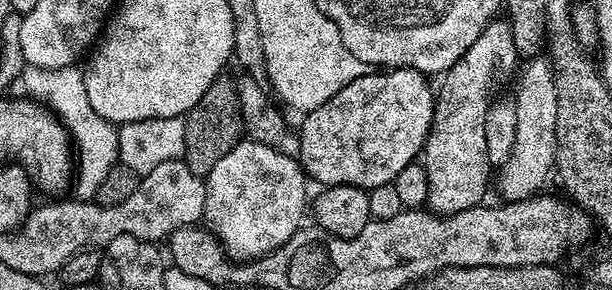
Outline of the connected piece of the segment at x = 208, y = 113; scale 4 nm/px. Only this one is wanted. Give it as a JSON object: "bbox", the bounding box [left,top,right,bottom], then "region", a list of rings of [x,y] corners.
{"bbox":[182,74,243,178],"region":[[[228,74],[218,76],[216,82],[210,86],[184,116],[184,144],[182,160],[194,175],[204,178],[212,170],[217,160],[226,156],[241,141],[243,135],[242,118],[239,116],[237,83]]]}

